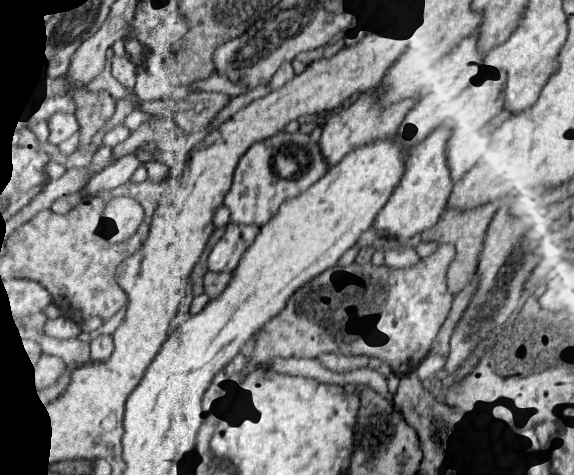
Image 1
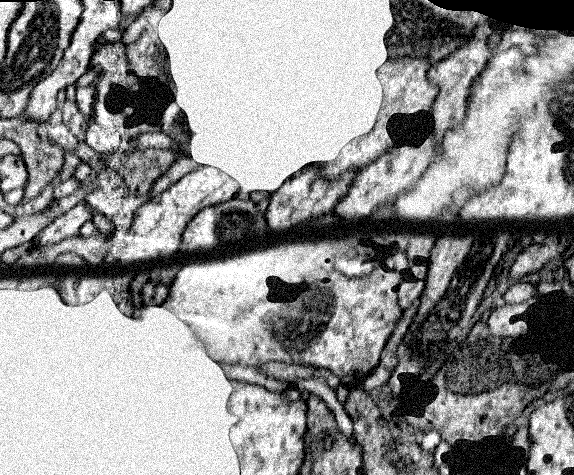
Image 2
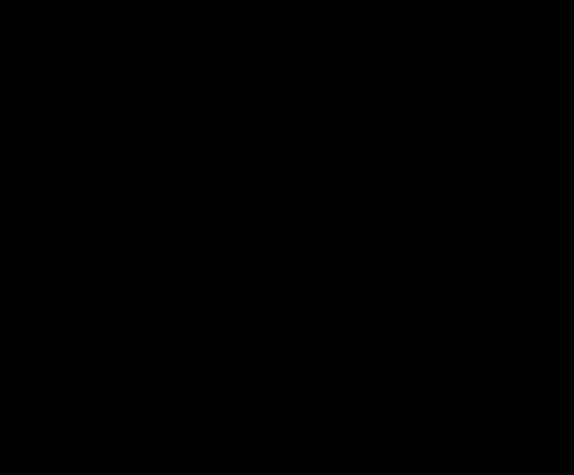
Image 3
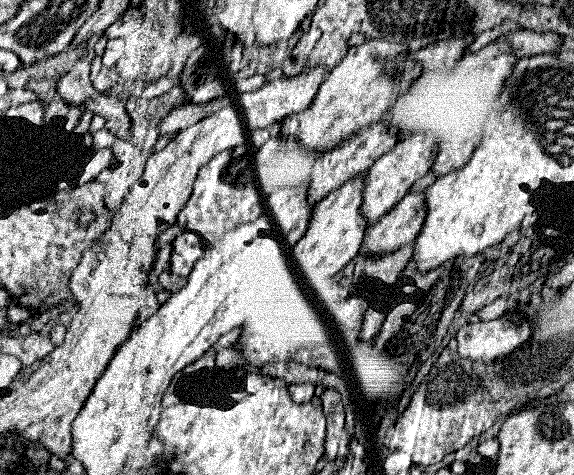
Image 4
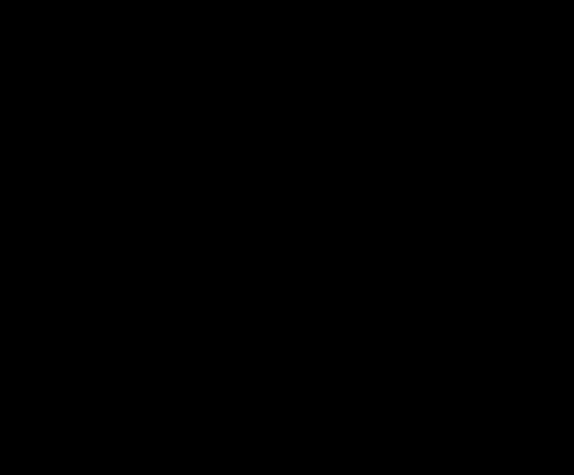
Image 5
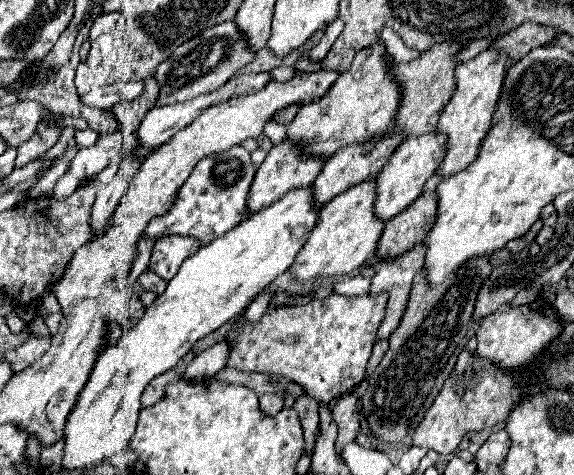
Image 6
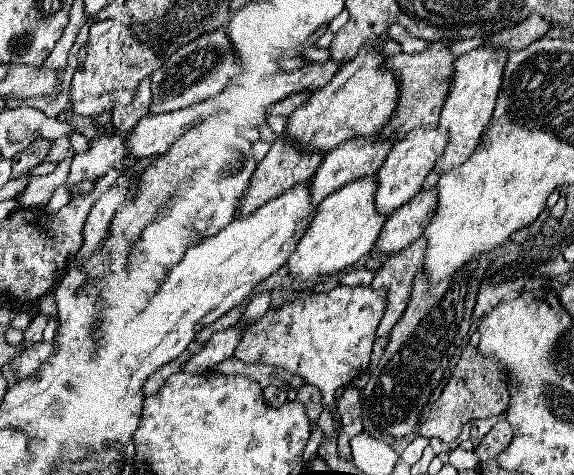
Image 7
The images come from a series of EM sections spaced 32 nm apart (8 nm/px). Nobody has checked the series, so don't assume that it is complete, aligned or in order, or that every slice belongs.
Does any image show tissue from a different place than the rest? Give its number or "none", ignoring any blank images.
none

